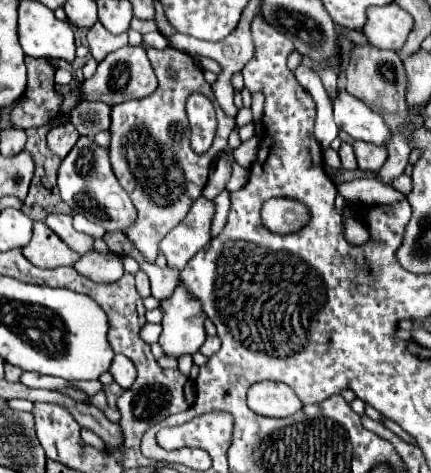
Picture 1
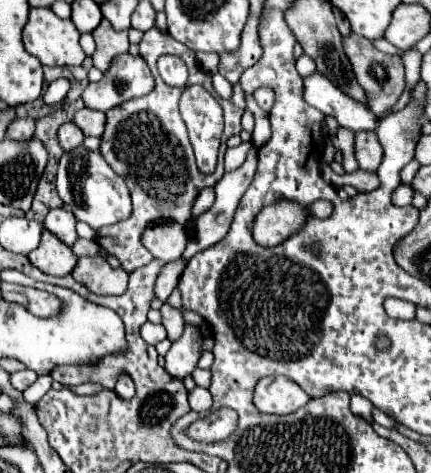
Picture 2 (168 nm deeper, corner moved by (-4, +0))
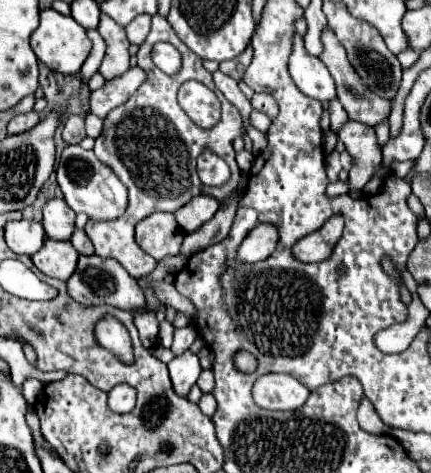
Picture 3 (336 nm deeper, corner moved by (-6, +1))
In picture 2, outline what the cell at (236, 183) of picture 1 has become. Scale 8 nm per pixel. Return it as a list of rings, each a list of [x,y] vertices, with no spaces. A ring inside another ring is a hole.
[[[244,142],[236,148],[228,148],[226,150],[226,172],[232,172],[234,168],[238,168],[246,160],[246,154],[250,148],[252,148],[250,142]]]

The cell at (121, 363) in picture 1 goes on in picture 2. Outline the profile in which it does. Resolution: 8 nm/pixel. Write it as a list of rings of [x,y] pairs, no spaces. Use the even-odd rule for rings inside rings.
[[[120,376],[118,378],[118,382],[116,382],[116,388],[114,388],[114,392],[122,398],[122,400],[130,400],[132,396],[134,396],[134,382],[132,382],[132,378],[130,376]]]

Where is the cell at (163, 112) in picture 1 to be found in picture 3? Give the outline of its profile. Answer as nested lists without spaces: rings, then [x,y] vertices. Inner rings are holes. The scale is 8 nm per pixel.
[[[160,15],[152,17],[150,35],[146,37],[146,41],[138,49],[138,65],[148,73],[146,83],[142,83],[142,87],[126,103],[122,103],[120,107],[112,109],[108,113],[108,117],[104,119],[104,129],[102,129],[100,137],[96,139],[96,145],[94,145],[96,157],[102,163],[106,163],[110,169],[114,169],[116,175],[120,177],[120,181],[128,187],[128,193],[130,193],[128,203],[130,205],[128,205],[126,213],[122,215],[122,219],[114,219],[114,221],[94,221],[94,219],[90,219],[86,223],[86,235],[94,243],[96,255],[116,259],[134,279],[148,275],[156,267],[156,259],[146,255],[134,239],[136,223],[142,221],[144,217],[156,213],[156,211],[174,213],[180,207],[184,207],[192,197],[202,195],[202,193],[212,195],[214,199],[222,201],[230,191],[234,191],[234,187],[240,179],[240,169],[234,161],[236,153],[232,151],[232,141],[236,137],[244,135],[244,121],[242,121],[240,111],[232,103],[228,103],[224,99],[224,95],[220,95],[220,91],[216,89],[216,85],[212,81],[212,73],[208,73],[202,67],[202,59],[196,53],[192,53],[178,39],[178,35],[170,27],[170,23]],[[158,41],[168,41],[180,51],[182,71],[178,75],[166,75],[152,63],[150,47],[154,47]],[[188,79],[196,79],[196,81],[204,83],[222,101],[222,119],[210,131],[198,129],[188,119],[188,115],[180,109],[180,105],[176,101],[178,87]],[[204,147],[210,147],[214,153],[218,153],[228,163],[228,167],[232,171],[232,177],[230,177],[228,183],[224,183],[220,187],[206,187],[198,179],[196,157],[200,155],[200,151]]]

